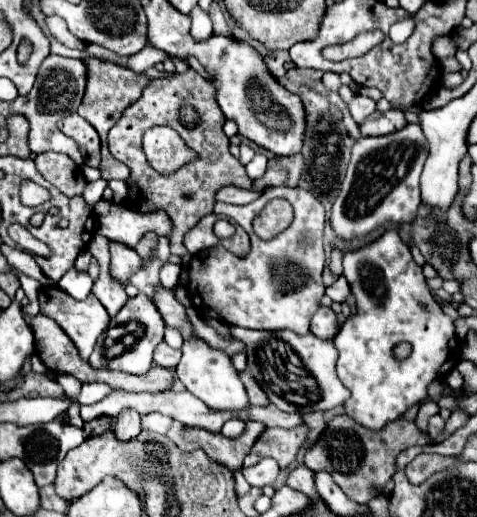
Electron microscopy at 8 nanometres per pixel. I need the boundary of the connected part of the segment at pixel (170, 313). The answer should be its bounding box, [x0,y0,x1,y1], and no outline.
[154,283,194,339]

